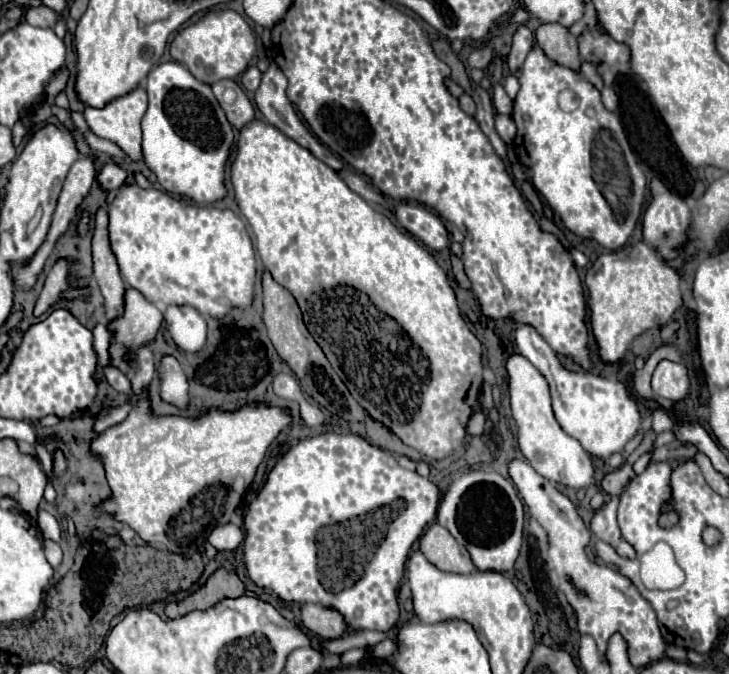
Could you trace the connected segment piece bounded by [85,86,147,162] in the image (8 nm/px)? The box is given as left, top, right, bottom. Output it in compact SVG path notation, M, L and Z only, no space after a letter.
M139 86L127 96L121 96L105 108L85 108L89 128L99 136L115 142L133 162L143 160L141 150L141 120L147 112L147 94Z

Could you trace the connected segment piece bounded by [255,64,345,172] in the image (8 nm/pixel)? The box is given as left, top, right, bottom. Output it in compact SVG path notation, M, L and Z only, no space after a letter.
M271 64L269 70L263 73L261 86L259 86L257 92L255 92L255 104L257 104L257 108L261 110L261 114L265 116L265 120L267 120L269 124L273 124L277 130L281 130L283 134L287 134L289 138L293 138L295 142L299 142L301 146L305 146L307 150L311 150L319 160L323 160L323 162L325 162L327 166L331 166L335 172L343 170L343 168L345 168L343 162L341 162L337 156L333 156L323 144L319 144L319 140L303 126L303 122L299 120L299 116L297 116L293 104L291 104L289 98L285 96L285 88L287 88L287 78L285 78L285 74L277 68L277 64Z

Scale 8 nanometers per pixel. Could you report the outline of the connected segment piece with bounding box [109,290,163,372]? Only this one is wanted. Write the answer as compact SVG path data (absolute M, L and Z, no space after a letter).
M127 290L125 294L125 314L109 324L109 330L115 332L111 338L111 362L123 372L129 372L129 366L123 360L125 350L137 350L141 344L149 344L159 330L163 314L143 298L137 290Z

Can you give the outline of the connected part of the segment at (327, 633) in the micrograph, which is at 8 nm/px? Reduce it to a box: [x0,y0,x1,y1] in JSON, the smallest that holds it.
[301,604,347,640]

